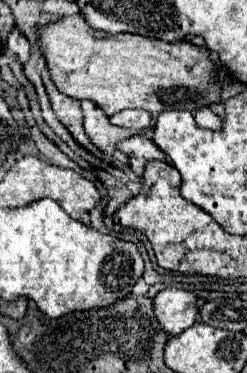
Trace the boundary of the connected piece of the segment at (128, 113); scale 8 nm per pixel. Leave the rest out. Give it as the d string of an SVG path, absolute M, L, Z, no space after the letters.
M126 109L122 113L116 113L110 117L112 125L118 127L126 127L132 131L142 131L150 125L150 115L146 111L138 111L138 109Z

